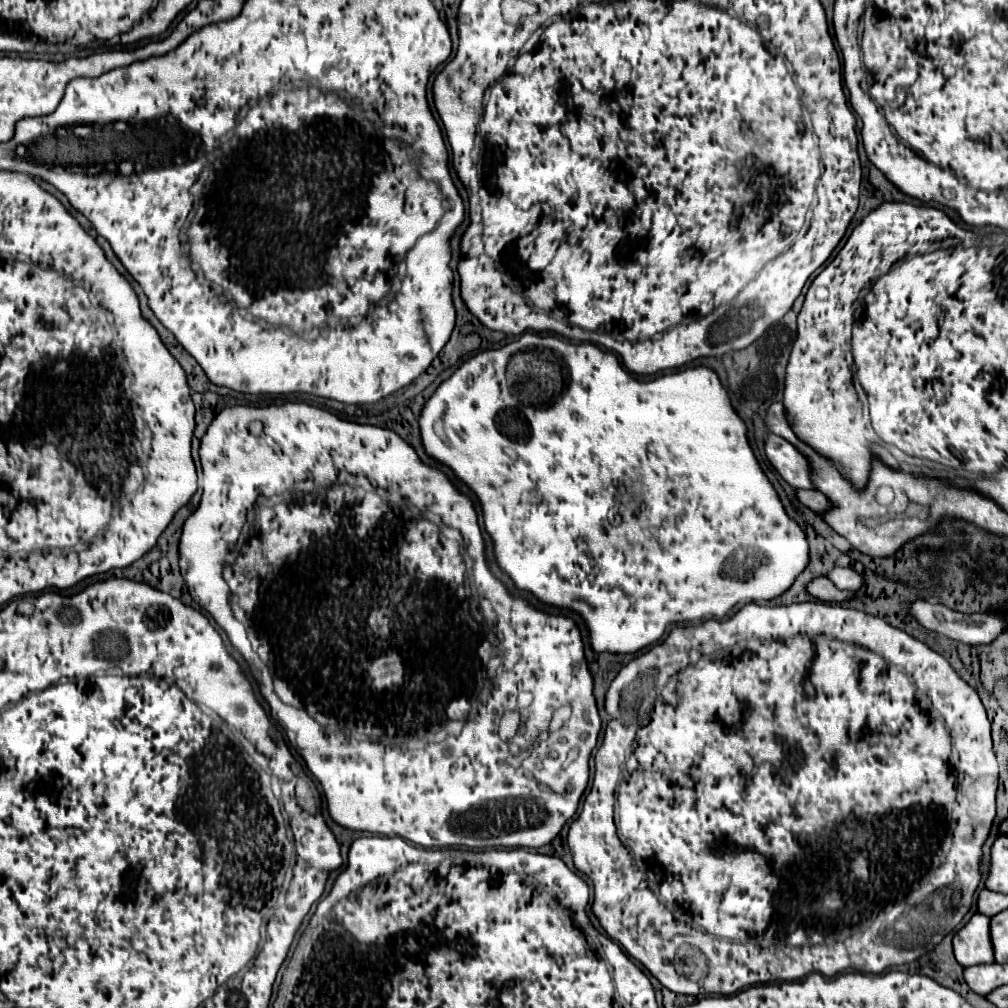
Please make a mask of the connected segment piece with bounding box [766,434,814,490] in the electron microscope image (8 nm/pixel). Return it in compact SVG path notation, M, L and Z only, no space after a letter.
M770 434L766 438L766 456L780 476L794 488L814 488L810 462L788 440Z

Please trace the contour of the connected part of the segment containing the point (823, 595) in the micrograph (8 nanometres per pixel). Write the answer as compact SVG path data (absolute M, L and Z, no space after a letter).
M814 578L810 584L808 584L808 592L818 598L818 600L824 600L824 602L848 602L854 598L854 592L848 592L848 590L840 590L832 584L832 580L828 578Z

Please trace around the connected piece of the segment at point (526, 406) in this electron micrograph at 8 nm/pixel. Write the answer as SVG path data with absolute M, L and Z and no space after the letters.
M526 332L518 340L498 350L486 350L464 360L454 374L444 380L424 402L418 424L424 452L438 464L448 466L454 476L476 494L484 516L484 528L494 544L496 564L512 580L514 588L530 592L542 604L578 612L588 628L590 646L598 654L634 654L658 642L670 624L720 620L736 604L750 600L774 600L790 590L790 586L808 566L806 532L786 514L776 488L754 456L744 420L734 410L730 394L722 386L718 374L708 366L692 366L682 372L664 374L646 382L626 372L616 354L606 352L596 344L576 344L558 336Z

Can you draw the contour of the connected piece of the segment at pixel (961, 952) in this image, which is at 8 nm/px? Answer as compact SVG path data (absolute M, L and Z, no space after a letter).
M974 914L968 924L954 936L954 956L968 968L976 964L992 964L994 950L990 940L990 918L984 914Z

